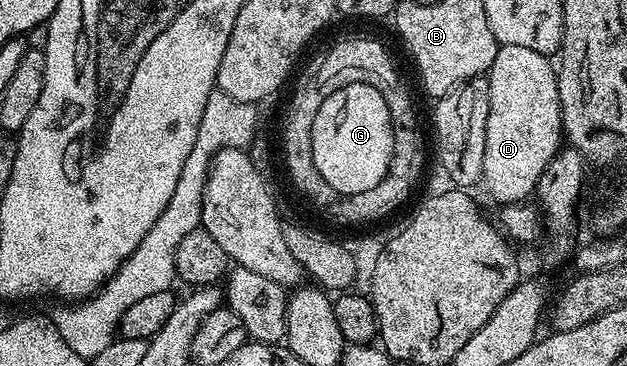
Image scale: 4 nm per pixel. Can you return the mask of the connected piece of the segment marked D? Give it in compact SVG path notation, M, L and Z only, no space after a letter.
M501 44L497 50L497 58L493 58L491 71L486 73L487 89L489 90L489 122L485 122L485 162L483 163L483 175L481 177L482 187L487 187L487 192L495 200L500 200L500 205L517 204L528 199L536 191L538 179L545 173L546 167L558 154L564 143L563 115L561 114L561 102L559 101L559 77L557 68L548 57L537 54L537 50L528 50L525 46L509 46Z

